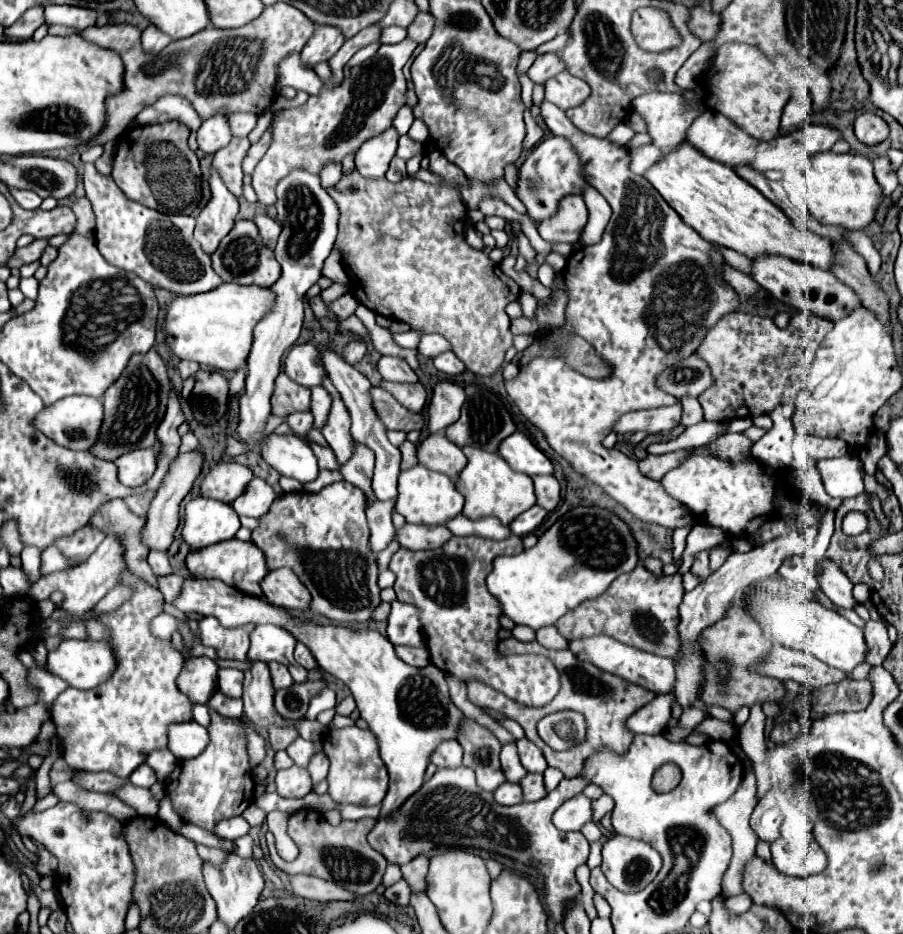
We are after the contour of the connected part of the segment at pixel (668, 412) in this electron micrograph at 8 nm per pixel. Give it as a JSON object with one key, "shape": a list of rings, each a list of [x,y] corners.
{"shape":[[[680,403],[672,407],[660,407],[660,409],[648,409],[648,411],[632,411],[624,413],[616,425],[612,427],[614,433],[636,433],[636,431],[648,431],[648,433],[660,433],[674,429],[680,425]]]}

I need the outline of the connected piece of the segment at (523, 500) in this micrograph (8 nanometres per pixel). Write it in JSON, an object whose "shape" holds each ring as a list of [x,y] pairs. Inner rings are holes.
{"shape":[[[464,447],[464,455],[468,457],[468,465],[466,469],[462,469],[456,481],[456,489],[460,489],[460,493],[466,499],[462,509],[464,515],[468,515],[470,519],[496,517],[500,519],[502,525],[510,525],[514,517],[518,517],[522,511],[530,509],[532,505],[536,505],[532,479],[524,473],[510,469],[508,463],[498,453],[486,453],[484,449]]]}

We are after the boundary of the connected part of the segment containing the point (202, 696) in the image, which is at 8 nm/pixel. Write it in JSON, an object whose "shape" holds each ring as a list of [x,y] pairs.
{"shape":[[[190,657],[178,677],[178,689],[182,689],[192,703],[208,703],[208,697],[216,691],[216,677],[218,665],[212,659]]]}

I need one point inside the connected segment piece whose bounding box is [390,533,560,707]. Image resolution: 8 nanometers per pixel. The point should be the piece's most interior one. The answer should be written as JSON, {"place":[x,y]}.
{"place":[460,618]}

